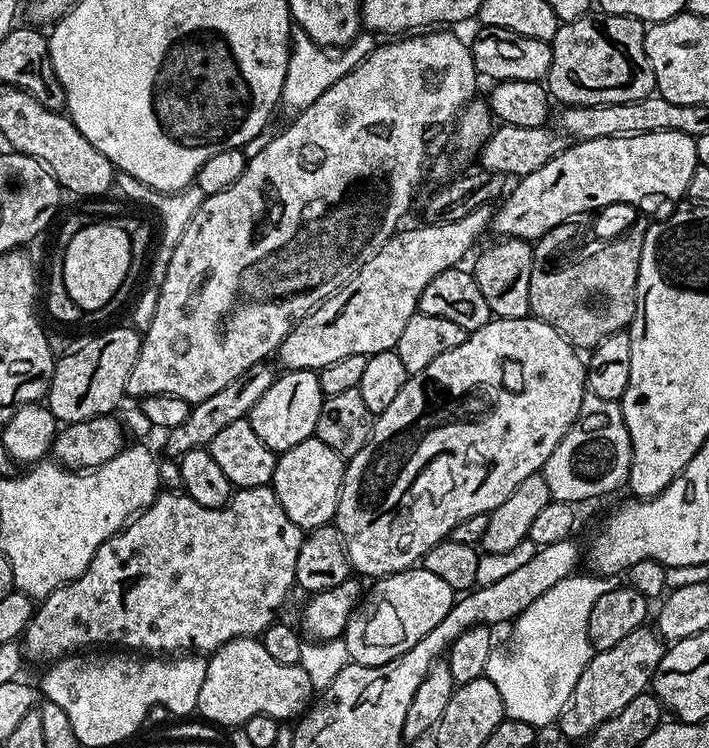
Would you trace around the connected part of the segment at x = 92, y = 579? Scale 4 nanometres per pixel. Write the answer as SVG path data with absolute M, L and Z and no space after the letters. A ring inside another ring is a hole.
M270 486L236 488L227 504L222 508L198 506L198 502L194 502L194 498L177 492L161 491L150 507L129 520L125 527L98 546L90 566L86 566L86 570L77 580L62 585L58 590L54 590L49 596L43 597L39 601L38 607L32 613L32 620L28 623L28 629L25 630L22 637L24 652L30 659L55 662L62 659L63 656L91 649L88 648L91 644L108 644L104 646L119 646L124 650L143 650L148 654L211 654L216 651L218 646L239 636L259 637L260 633L265 632L271 624L277 623L276 611L283 606L288 591L296 584L298 550L302 550L302 542L306 535L305 529L299 528L294 522L290 522L290 518L286 518L286 510L282 510L282 502L278 502L278 498Z

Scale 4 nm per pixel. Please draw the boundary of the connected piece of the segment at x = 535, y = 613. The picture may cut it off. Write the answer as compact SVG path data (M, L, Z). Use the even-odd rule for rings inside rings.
M580 575L568 576L550 590L546 590L542 598L535 599L522 615L516 617L512 645L509 648L497 647L486 662L484 675L490 682L494 682L494 686L498 686L498 694L502 694L504 703L504 715L509 720L530 722L538 730L544 730L547 724L555 725L559 721L562 706L566 706L574 686L578 683L578 678L582 678L582 670L586 670L593 658L594 649L588 637L590 611L598 598L614 590L618 582L615 577Z

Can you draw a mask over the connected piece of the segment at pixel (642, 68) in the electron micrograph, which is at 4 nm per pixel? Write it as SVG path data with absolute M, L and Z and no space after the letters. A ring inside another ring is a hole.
M589 14L576 20L565 20L550 41L552 61L546 77L546 87L553 101L561 100L567 106L606 106L618 102L638 102L656 92L654 70L650 58L646 58L644 33L646 24L635 20L633 16L609 16L607 14Z

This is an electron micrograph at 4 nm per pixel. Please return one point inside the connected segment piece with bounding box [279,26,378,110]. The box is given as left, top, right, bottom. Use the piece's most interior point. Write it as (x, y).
(310, 69)

